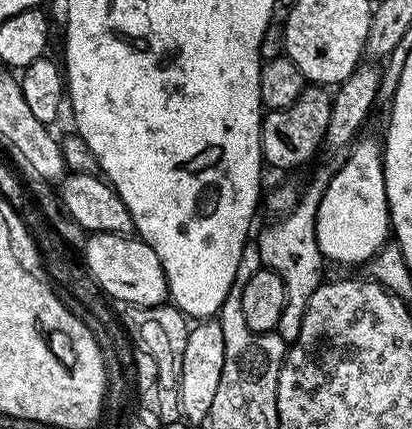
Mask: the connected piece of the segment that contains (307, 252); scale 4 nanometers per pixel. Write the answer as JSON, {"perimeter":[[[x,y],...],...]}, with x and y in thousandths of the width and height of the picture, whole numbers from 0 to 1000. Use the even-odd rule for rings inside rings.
{"perimeter":[[[808,345],[801,361],[786,385],[765,394],[748,431],[735,434],[721,471],[704,492],[677,508],[684,513],[650,527],[621,552],[638,625],[672,636],[689,655],[692,716],[682,725],[670,774],[697,804],[714,800],[726,783],[748,697],[786,650],[782,641],[786,601],[767,548],[769,492],[803,417],[842,378],[850,354],[837,345]]]}

